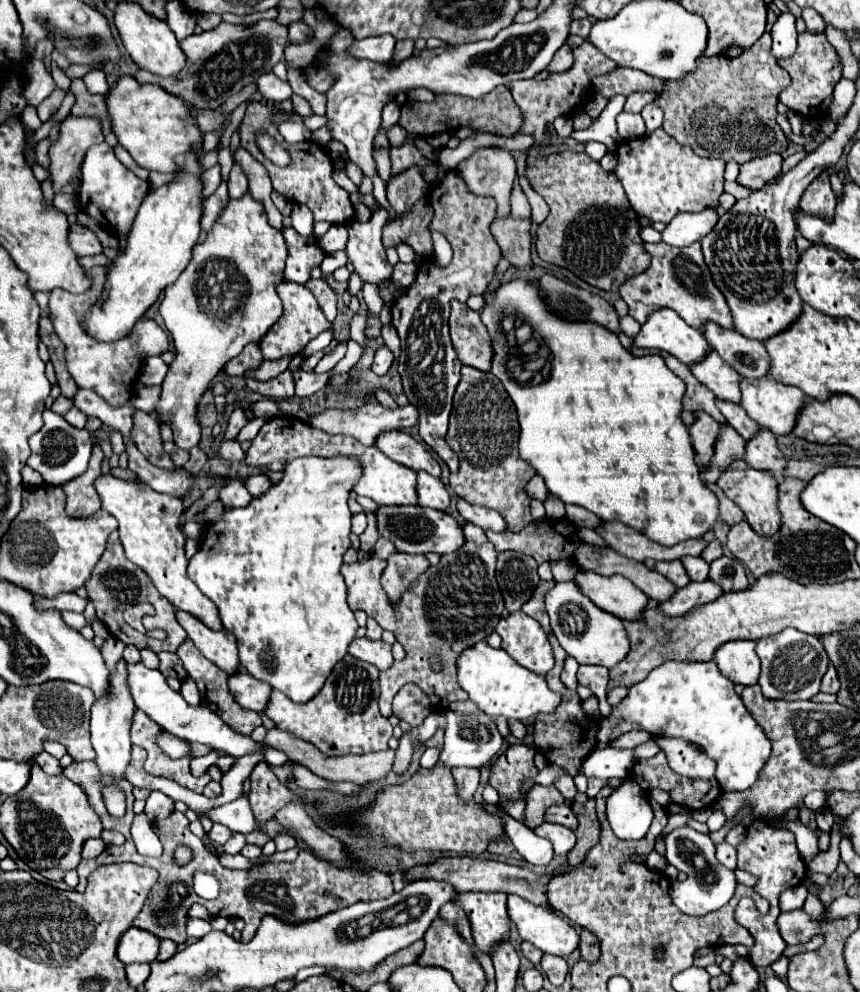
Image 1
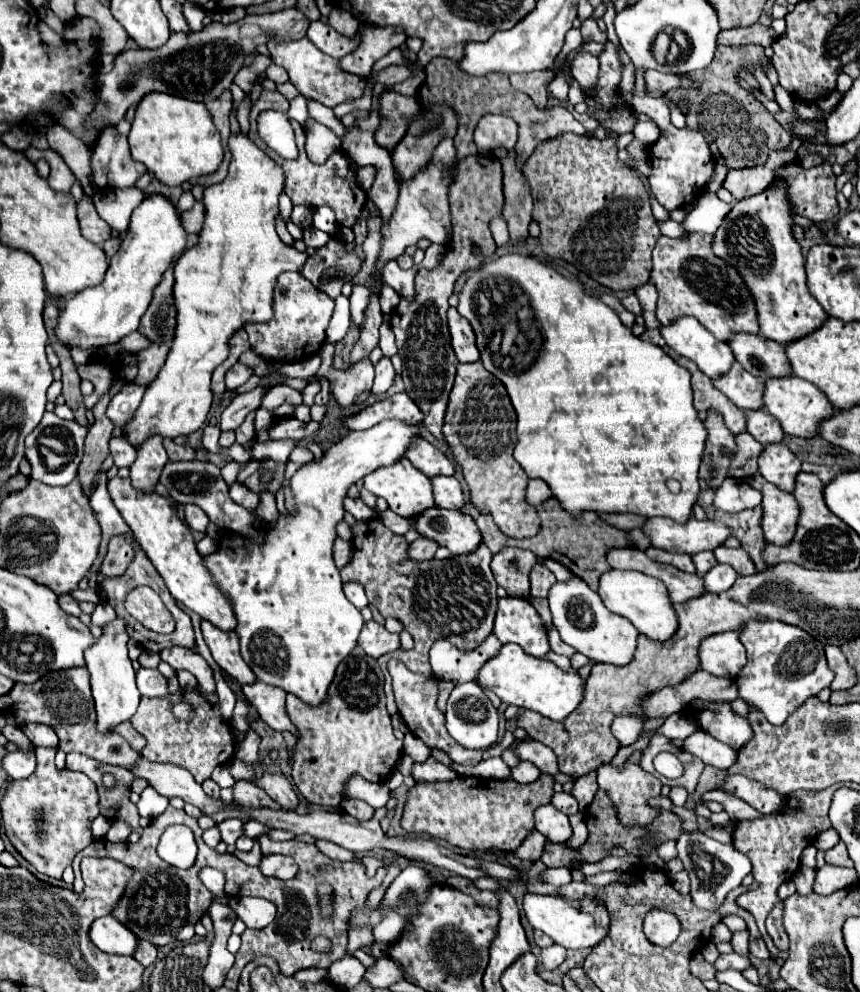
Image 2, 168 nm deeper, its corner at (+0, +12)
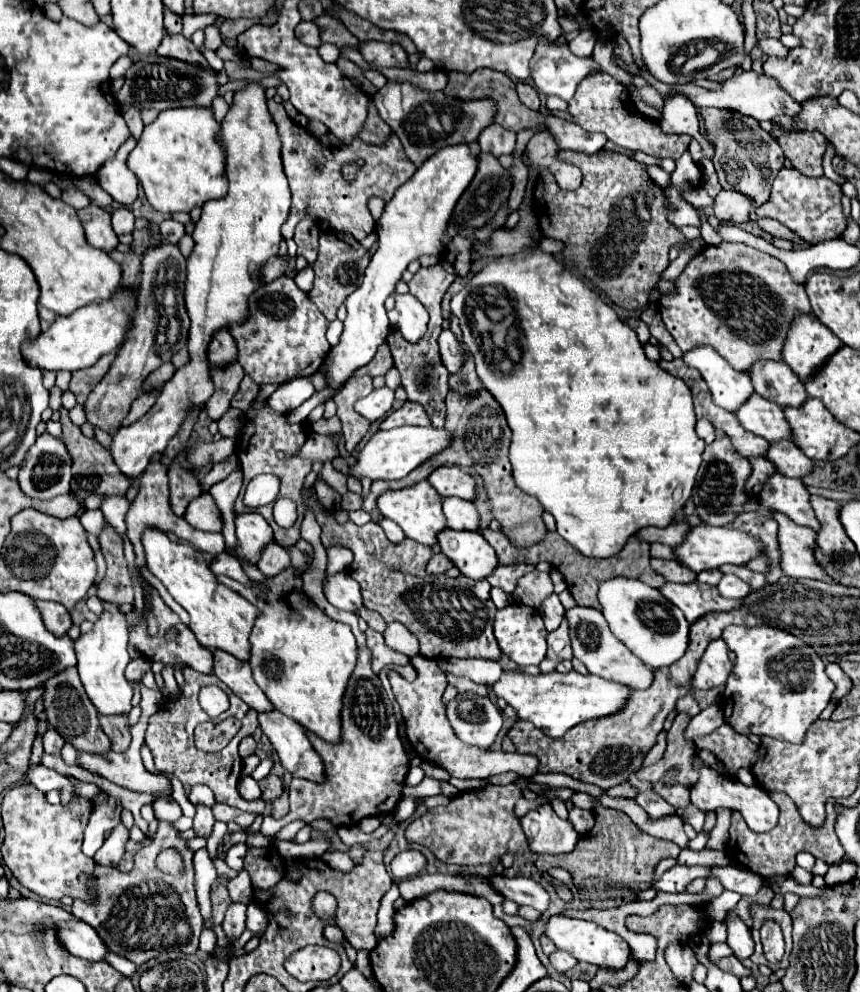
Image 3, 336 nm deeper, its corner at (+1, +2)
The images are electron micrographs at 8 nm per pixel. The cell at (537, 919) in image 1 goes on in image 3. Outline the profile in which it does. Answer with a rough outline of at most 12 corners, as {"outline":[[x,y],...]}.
{"outline":[[553,916],[545,934],[579,962],[621,970],[631,958],[619,934]]}

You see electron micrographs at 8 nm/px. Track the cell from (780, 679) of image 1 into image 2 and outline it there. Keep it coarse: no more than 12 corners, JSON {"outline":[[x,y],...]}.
{"outline":[[768,620],[740,636],[740,698],[784,724],[830,686],[824,644]]}

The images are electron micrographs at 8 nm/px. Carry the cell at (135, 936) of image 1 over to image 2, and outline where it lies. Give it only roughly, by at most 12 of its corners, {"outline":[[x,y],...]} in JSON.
{"outline":[[114,916],[94,920],[90,940],[102,952],[132,956],[138,936]]}

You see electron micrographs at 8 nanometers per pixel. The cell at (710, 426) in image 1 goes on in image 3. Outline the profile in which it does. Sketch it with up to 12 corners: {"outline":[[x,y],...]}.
{"outline":[[717,430],[691,496],[701,522],[731,524],[749,460]]}

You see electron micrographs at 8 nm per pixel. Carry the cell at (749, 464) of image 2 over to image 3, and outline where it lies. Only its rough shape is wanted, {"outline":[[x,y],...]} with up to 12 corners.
{"outline":[[751,458],[753,474],[745,490],[757,500],[763,484],[777,472],[767,458]]}

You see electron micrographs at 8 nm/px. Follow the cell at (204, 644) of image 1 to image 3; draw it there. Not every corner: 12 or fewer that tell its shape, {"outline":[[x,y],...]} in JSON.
{"outline":[[215,652],[213,674],[255,712],[273,704],[255,684],[251,666]]}

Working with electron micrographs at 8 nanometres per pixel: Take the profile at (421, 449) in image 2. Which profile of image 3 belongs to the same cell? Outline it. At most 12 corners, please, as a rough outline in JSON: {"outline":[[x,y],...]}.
{"outline":[[441,466],[427,480],[443,498],[477,498],[475,478]]}

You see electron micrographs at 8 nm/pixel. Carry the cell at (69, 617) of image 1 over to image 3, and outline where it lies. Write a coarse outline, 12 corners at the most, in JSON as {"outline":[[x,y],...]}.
{"outline":[[35,600],[49,632],[65,636],[71,628],[63,604]]}

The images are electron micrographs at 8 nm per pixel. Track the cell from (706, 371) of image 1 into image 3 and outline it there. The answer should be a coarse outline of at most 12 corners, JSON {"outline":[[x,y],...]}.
{"outline":[[753,394],[735,414],[767,442],[791,440],[783,408]]}

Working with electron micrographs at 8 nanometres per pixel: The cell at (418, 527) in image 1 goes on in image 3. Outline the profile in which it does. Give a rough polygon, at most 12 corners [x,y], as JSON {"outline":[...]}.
{"outline":[[445,530],[441,552],[473,580],[497,568],[497,554],[477,532]]}

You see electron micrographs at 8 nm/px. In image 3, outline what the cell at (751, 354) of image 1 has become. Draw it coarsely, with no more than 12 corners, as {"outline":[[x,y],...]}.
{"outline":[[757,362],[755,392],[781,408],[809,398],[785,362]]}

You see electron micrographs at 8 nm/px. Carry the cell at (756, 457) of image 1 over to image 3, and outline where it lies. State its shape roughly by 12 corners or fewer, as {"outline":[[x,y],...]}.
{"outline":[[775,474],[759,502],[795,524],[821,530],[809,492],[797,478]]}

